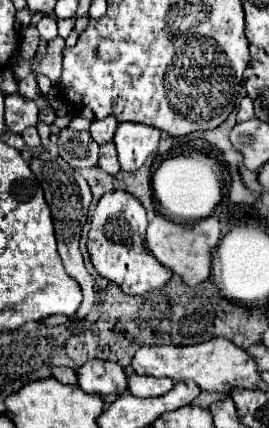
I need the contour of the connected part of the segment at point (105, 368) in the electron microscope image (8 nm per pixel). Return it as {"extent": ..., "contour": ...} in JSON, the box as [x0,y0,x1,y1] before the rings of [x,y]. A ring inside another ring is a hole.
{"extent":[79,359,127,395],"contour":[[[93,359],[79,371],[79,387],[95,395],[123,395],[127,393],[127,375],[119,363]]]}

